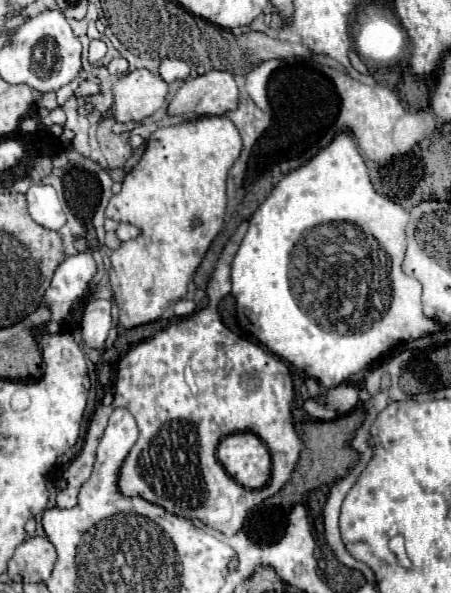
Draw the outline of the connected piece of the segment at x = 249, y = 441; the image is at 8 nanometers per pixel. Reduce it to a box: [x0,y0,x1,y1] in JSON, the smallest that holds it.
[217,433,269,489]

